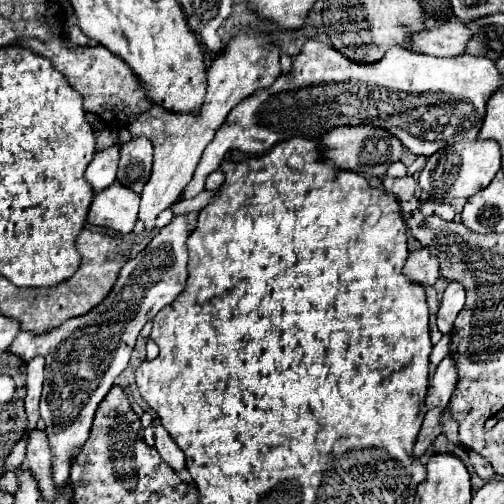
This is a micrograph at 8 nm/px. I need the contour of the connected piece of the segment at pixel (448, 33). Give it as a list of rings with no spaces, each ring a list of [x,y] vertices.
[[[456,18],[440,22],[434,28],[424,28],[414,32],[410,44],[416,52],[430,56],[458,56],[464,52],[464,44],[468,40],[468,30]]]

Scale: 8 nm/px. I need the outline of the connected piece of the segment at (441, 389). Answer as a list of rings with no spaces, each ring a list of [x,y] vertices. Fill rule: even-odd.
[[[446,356],[434,376],[430,378],[430,386],[428,386],[428,392],[426,392],[426,408],[432,410],[432,408],[444,408],[446,404],[449,404],[450,398],[456,386],[456,368],[454,368],[454,362],[450,360],[450,356]]]

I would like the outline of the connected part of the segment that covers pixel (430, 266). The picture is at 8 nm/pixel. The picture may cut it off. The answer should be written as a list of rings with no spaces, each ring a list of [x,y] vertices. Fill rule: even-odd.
[[[420,248],[408,254],[406,264],[404,264],[404,274],[414,280],[420,282],[424,286],[434,284],[438,278],[438,260],[436,256],[430,254],[430,248]]]

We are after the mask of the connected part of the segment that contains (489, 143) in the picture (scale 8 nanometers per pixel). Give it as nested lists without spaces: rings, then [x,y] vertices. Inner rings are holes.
[[[462,140],[434,152],[420,172],[420,186],[432,198],[470,198],[484,188],[500,170],[500,146],[496,140]]]

